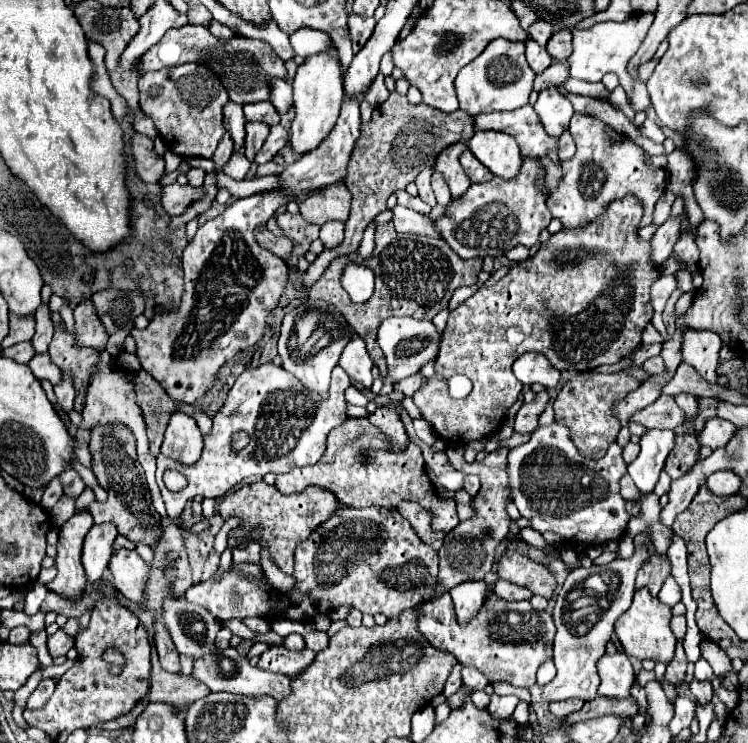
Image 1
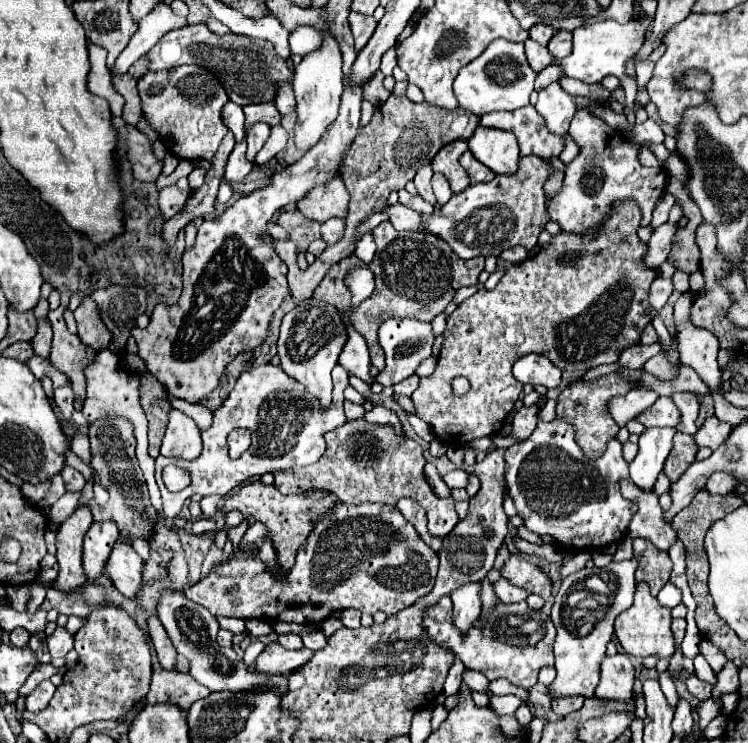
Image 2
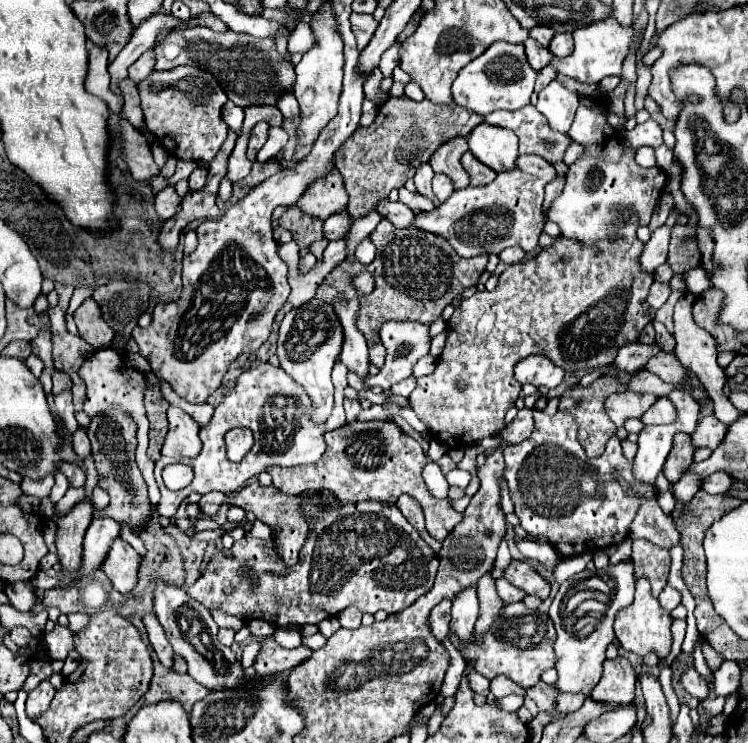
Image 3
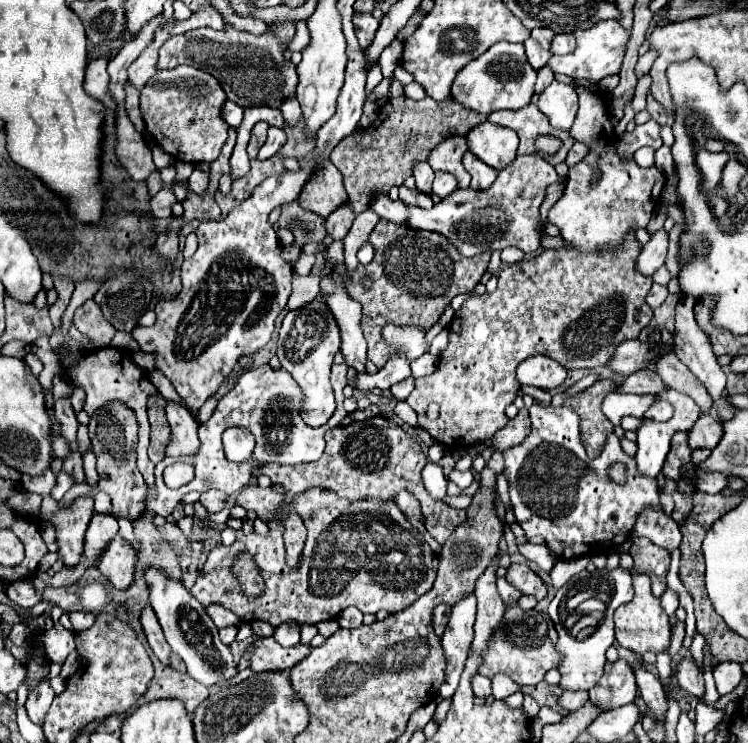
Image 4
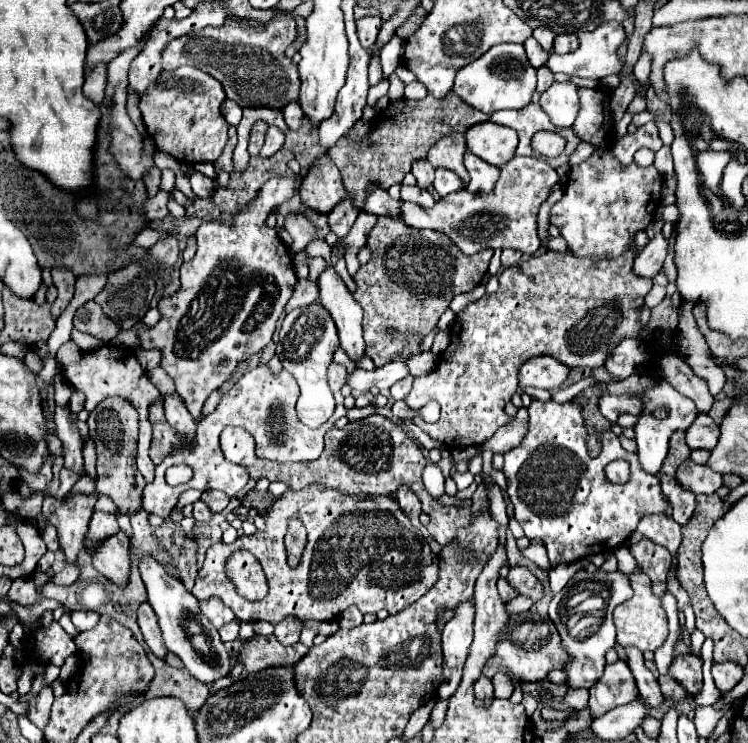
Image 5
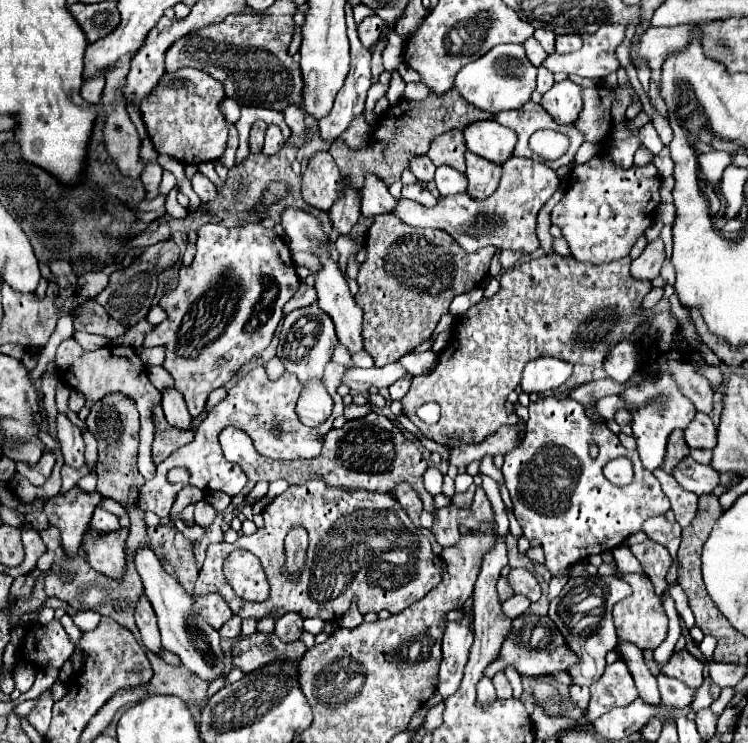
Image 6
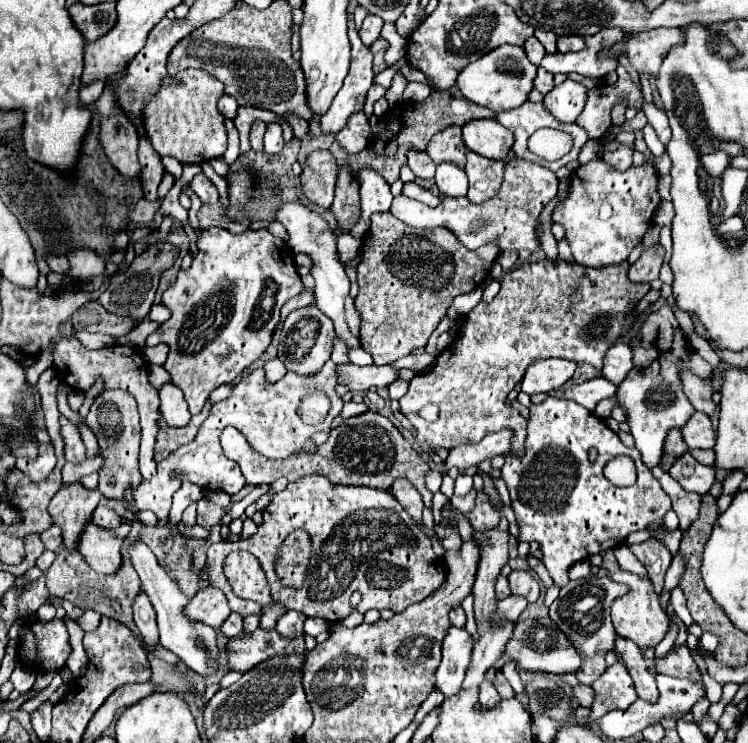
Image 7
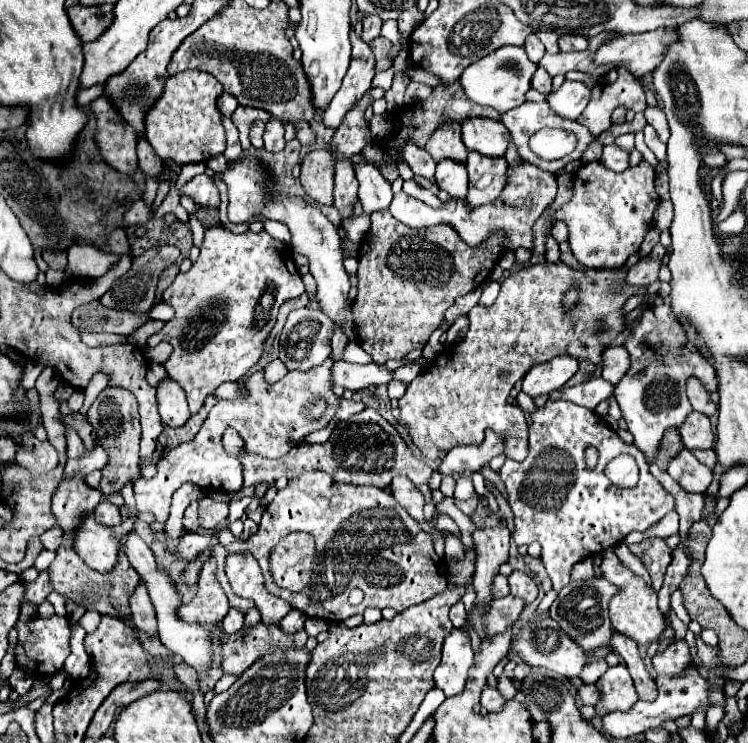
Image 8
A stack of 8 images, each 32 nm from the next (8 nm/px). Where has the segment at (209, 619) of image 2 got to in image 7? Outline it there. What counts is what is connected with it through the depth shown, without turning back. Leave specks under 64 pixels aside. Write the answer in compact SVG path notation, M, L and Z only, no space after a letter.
M134 540L130 542L130 560L132 560L132 566L136 568L140 580L142 580L142 588L144 592L148 594L156 614L158 614L158 630L160 630L160 644L164 648L168 648L170 652L174 652L190 670L198 672L198 674L210 674L218 668L218 662L216 662L216 632L214 628L206 626L206 624L198 624L198 622L190 622L182 610L184 606L188 604L188 598L180 592L178 584L168 576L166 570L162 570L156 562L156 556L152 554L152 550L142 542L142 540Z

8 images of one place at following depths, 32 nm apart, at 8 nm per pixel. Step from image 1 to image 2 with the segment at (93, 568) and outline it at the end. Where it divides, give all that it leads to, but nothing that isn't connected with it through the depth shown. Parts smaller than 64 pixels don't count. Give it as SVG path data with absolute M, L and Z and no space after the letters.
M110 520L94 522L90 526L90 530L86 532L86 538L84 538L84 556L82 556L84 572L90 580L104 572L104 564L118 538L120 538L118 526L114 526L114 522L110 522Z

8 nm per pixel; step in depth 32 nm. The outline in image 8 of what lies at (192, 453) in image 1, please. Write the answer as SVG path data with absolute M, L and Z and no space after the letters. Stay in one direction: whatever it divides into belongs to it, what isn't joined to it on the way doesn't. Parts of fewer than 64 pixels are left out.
M166 376L156 386L156 394L158 394L158 412L162 422L170 428L184 426L186 420L190 418L190 410L188 410L186 394L182 394L182 386L178 386L178 382Z

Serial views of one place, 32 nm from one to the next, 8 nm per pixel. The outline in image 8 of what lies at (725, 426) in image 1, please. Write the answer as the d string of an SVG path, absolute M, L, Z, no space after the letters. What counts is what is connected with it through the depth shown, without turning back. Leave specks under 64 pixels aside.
M692 412L686 418L686 422L678 428L678 434L680 434L684 446L690 448L690 450L694 450L694 448L712 448L712 442L714 442L710 420L700 412Z

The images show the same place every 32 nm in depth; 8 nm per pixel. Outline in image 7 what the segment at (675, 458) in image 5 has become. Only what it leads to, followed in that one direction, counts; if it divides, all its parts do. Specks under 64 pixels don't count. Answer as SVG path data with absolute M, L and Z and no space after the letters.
M678 428L670 430L670 434L666 436L666 446L662 450L662 462L660 462L660 466L666 470L666 466L670 466L674 462L674 458L682 456L686 450L688 450L688 446L684 444L680 430Z

